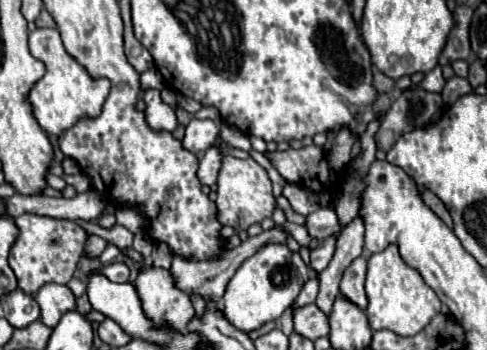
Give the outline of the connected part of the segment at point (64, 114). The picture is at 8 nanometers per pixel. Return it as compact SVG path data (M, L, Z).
M36 29L28 37L30 53L44 63L46 73L36 85L28 91L26 101L32 107L32 115L38 121L38 125L50 133L60 135L62 131L70 129L80 117L96 117L102 111L102 105L110 91L108 79L92 79L82 65L78 65L66 51L60 41L58 29Z

